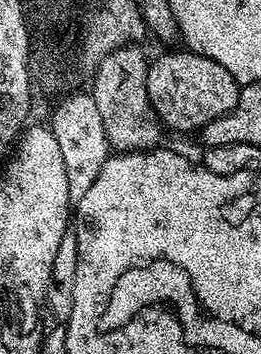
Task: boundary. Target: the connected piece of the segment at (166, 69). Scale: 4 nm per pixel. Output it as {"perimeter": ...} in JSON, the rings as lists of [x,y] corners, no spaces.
{"perimeter":[[[191,49],[183,50],[168,51],[149,62],[146,89],[150,93],[150,105],[165,128],[196,133],[210,121],[234,109],[241,84],[236,83],[218,61],[210,61],[210,57]]]}

